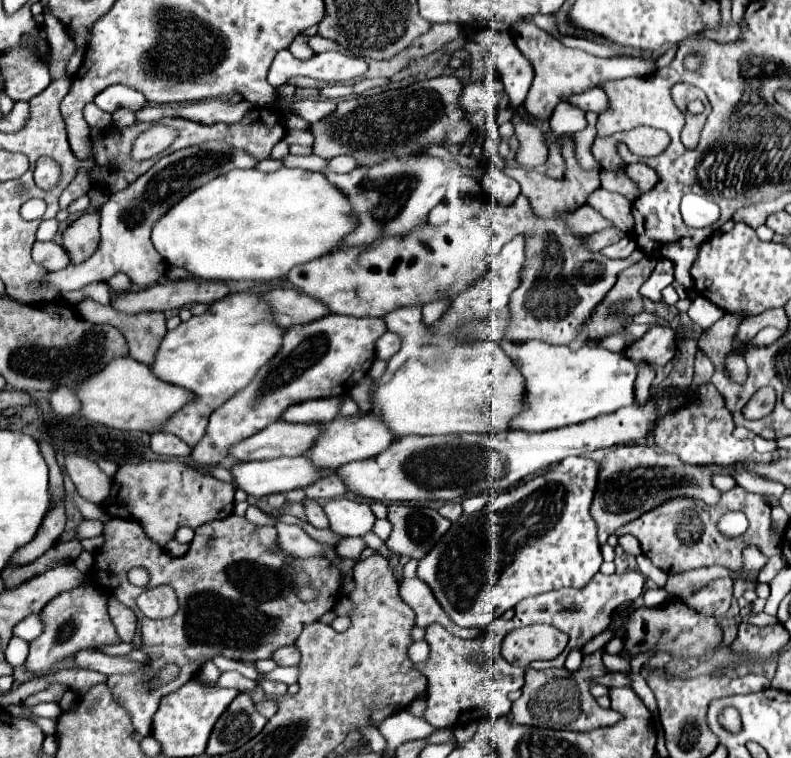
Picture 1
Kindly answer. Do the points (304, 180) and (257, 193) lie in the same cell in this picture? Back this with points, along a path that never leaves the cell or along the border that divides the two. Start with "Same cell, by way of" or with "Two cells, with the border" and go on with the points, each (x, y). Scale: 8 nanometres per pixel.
Same cell, by way of (281, 184)

